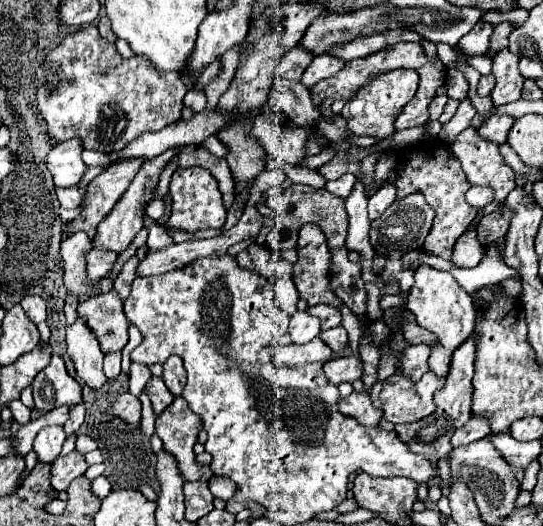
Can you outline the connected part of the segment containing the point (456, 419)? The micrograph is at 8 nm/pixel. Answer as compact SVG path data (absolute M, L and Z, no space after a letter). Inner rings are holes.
M473 332L461 346L455 348L453 352L453 360L451 360L451 372L445 380L445 386L435 394L435 404L437 410L415 422L415 424L399 424L395 426L395 432L399 434L399 438L409 446L411 452L415 454L423 454L429 456L429 460L433 460L433 464L439 464L439 458L451 452L451 442L449 438L453 436L453 432L457 428L461 428L463 424L467 424L467 420L471 420L471 404L473 404L473 386L471 386L471 378L475 372L475 352L477 352L477 332Z

